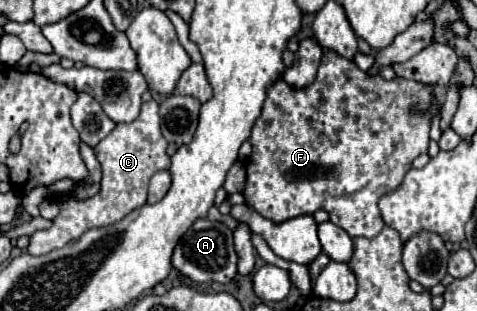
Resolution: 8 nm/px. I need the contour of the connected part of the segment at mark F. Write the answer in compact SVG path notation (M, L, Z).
M324 51L318 75L308 87L296 89L278 79L266 89L262 115L250 135L252 153L246 159L246 187L242 193L248 205L274 223L324 209L330 221L350 237L378 235L384 227L378 201L382 195L396 191L412 161L428 151L432 101L434 87L430 85L400 77L386 81L380 75L368 75L336 51Z

